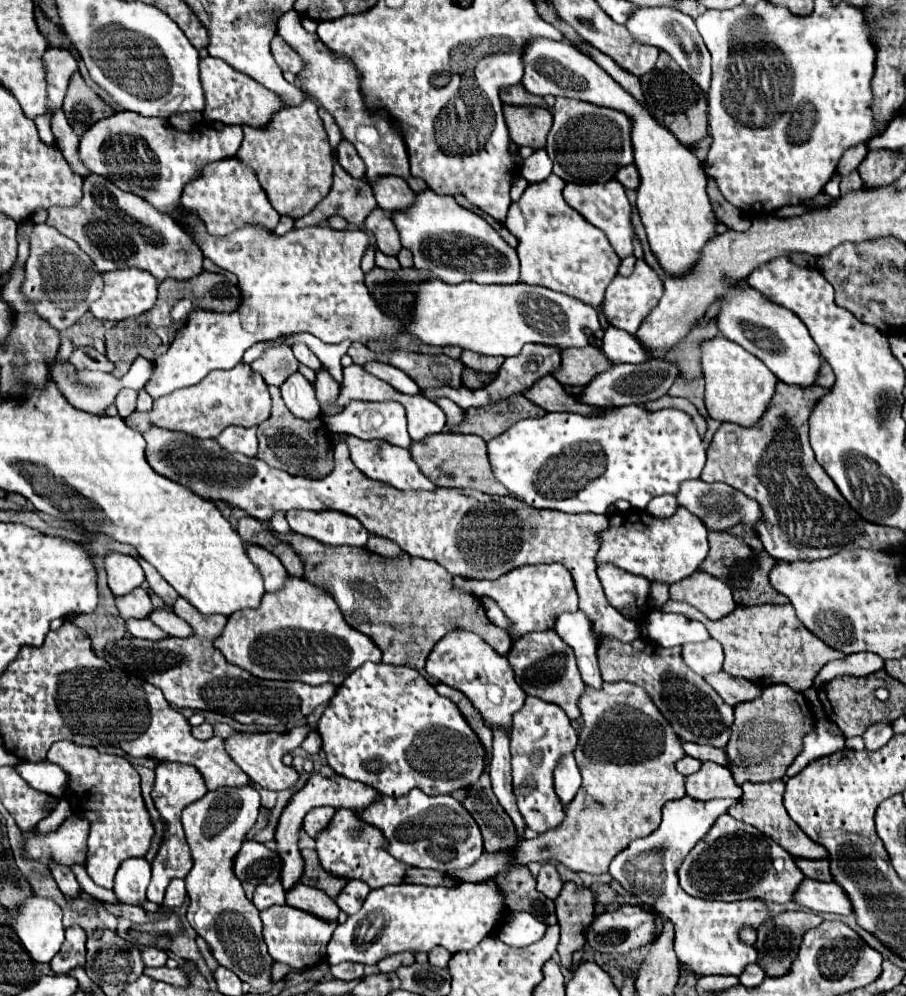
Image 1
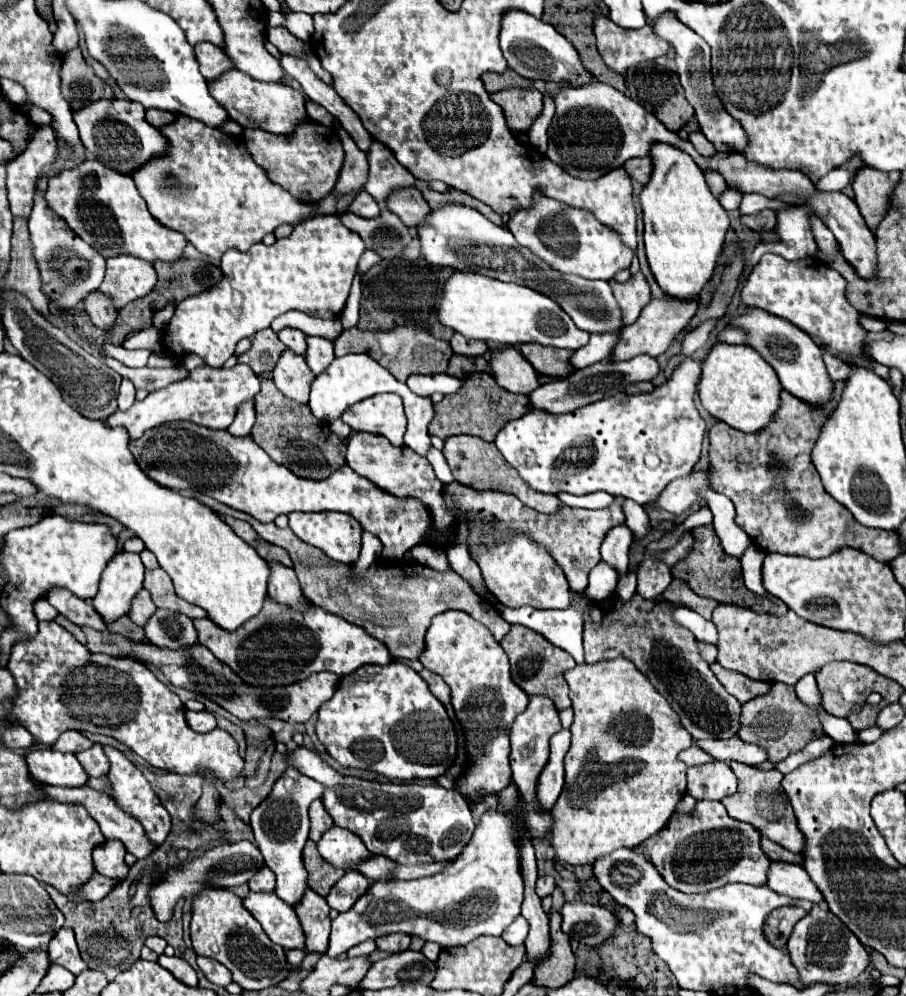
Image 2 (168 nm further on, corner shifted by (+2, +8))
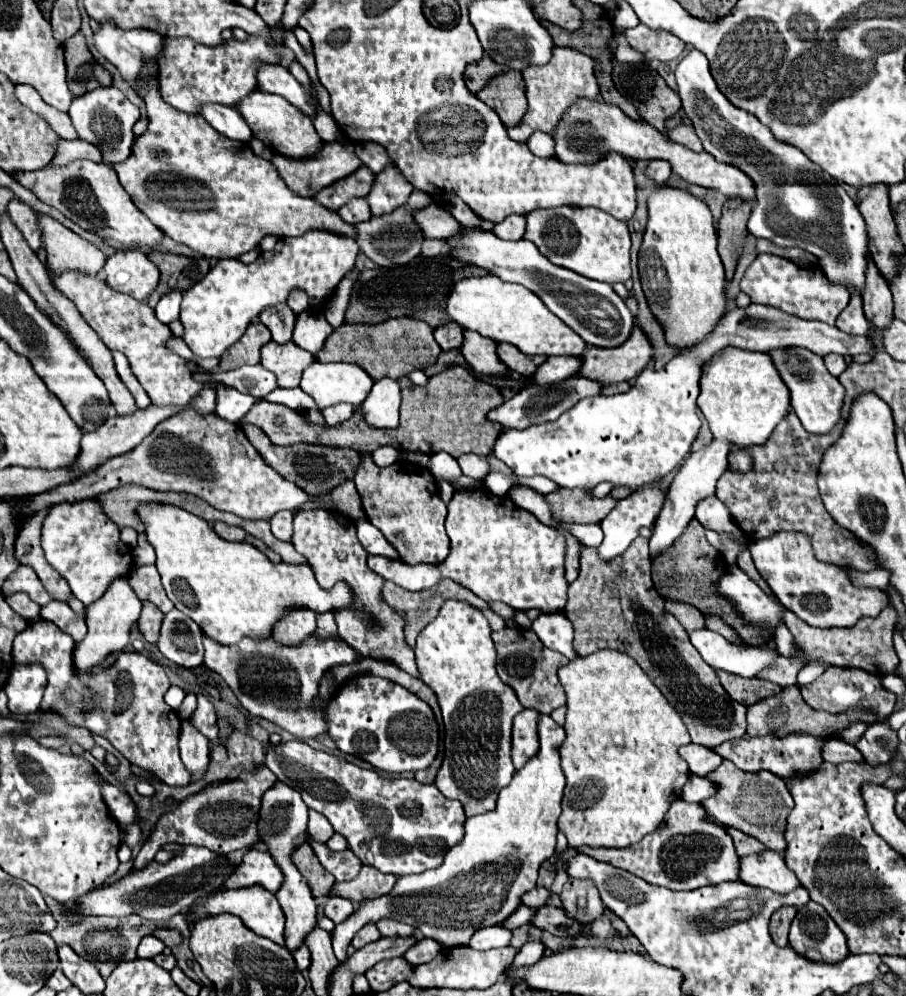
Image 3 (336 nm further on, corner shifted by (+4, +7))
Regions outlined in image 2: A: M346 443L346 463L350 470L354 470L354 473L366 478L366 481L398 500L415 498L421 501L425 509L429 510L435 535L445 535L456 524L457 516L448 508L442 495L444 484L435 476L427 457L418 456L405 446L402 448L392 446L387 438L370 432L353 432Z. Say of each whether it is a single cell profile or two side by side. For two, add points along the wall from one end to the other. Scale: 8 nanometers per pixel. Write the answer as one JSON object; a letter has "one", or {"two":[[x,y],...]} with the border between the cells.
{"A":"one"}

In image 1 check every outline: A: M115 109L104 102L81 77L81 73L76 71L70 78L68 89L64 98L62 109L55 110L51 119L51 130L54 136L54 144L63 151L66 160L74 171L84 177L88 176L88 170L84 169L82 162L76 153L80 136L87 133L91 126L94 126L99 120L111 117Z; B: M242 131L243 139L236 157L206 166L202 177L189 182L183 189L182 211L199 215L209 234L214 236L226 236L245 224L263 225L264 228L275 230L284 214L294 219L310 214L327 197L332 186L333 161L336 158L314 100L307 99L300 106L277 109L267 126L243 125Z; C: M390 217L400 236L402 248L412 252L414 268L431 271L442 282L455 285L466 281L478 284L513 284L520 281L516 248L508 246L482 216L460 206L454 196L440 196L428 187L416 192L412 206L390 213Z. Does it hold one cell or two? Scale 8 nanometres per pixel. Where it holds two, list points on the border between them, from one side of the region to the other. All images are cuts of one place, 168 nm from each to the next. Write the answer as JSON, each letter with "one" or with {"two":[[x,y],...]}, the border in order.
{"A":{"two":[[62,109],[68,124],[79,136]]},"B":{"two":[[236,157],[240,163],[246,165],[254,173],[269,203],[282,214]]},"C":"one"}

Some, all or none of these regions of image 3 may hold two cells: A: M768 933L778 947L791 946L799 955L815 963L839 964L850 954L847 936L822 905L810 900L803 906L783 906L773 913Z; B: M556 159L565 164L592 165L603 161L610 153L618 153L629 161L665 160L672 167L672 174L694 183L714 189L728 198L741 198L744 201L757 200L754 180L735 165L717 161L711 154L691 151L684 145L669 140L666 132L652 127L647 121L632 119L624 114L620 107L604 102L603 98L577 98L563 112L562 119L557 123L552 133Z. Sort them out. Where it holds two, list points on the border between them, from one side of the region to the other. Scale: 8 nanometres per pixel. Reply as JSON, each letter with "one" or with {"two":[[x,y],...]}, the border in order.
{"A":{"two":[[797,907],[789,925],[788,945]]},"B":"one"}

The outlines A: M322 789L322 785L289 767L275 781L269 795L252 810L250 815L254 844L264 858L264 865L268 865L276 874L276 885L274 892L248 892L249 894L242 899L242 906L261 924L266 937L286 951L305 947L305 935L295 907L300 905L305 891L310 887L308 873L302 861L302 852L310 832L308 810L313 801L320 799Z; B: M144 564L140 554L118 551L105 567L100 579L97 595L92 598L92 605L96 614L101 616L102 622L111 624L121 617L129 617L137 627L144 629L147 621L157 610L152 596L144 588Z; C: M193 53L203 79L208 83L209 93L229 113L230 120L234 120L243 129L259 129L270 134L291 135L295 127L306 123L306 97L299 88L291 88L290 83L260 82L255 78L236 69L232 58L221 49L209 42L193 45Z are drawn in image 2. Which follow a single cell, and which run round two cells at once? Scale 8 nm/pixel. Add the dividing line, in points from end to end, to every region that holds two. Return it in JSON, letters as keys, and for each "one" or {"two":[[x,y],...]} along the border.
{"A":{"two":[[273,893],[284,901],[294,908]]},"B":{"two":[[143,586],[131,601],[128,616]]},"C":{"two":[[235,69],[223,73],[215,80],[207,82]]}}

